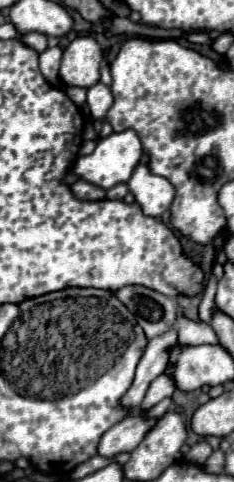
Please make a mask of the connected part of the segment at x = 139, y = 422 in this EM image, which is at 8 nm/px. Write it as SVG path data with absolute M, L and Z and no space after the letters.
M133 414L125 418L123 422L109 428L101 442L99 442L99 454L105 458L113 458L121 452L131 452L139 442L145 438L145 434L157 424L157 418L145 418L141 414Z

